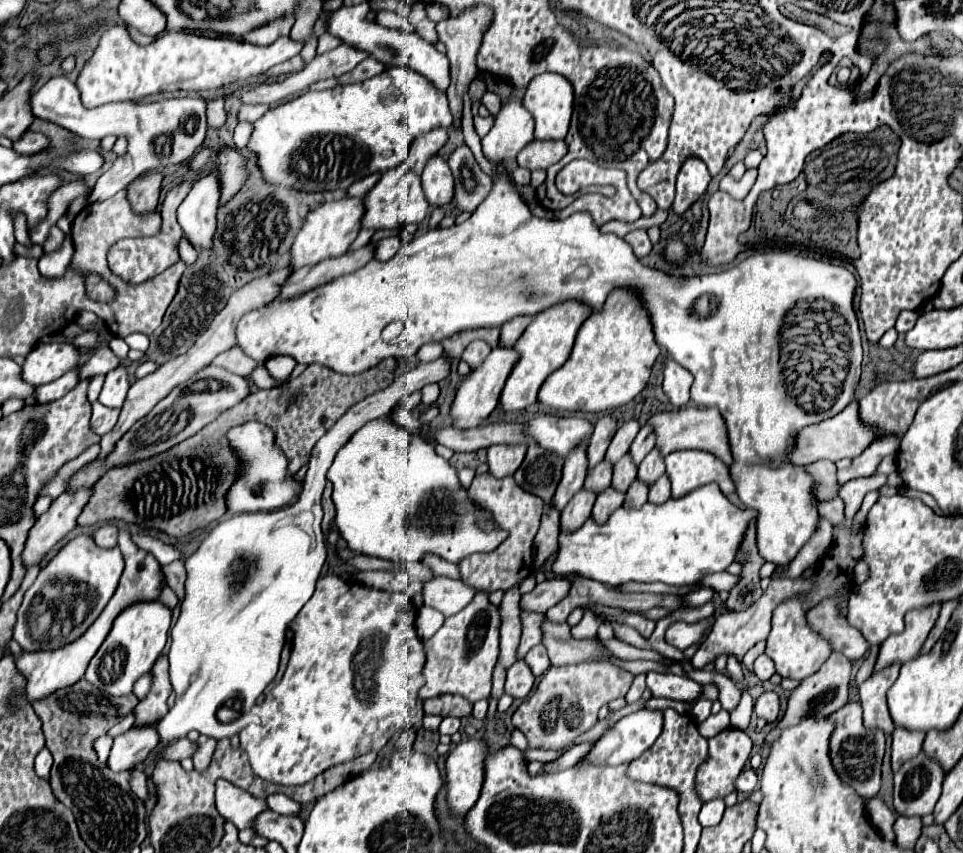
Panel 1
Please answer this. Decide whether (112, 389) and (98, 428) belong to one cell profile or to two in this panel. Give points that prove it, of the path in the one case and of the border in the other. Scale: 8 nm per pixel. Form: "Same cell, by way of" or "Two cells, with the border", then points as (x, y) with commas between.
Two cells, with the border (98, 401), (101, 402), (101, 404), (107, 406), (107, 408), (120, 409)

